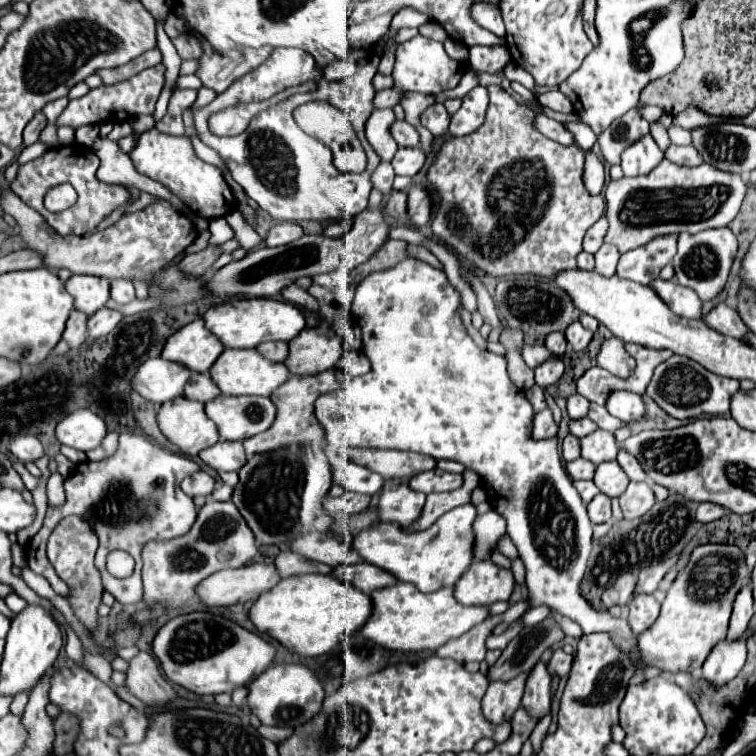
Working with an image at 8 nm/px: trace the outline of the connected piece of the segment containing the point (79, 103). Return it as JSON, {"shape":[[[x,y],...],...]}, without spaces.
{"shape":[[[158,64],[158,66],[146,68],[140,74],[132,76],[124,82],[112,84],[112,86],[100,86],[100,88],[90,90],[86,96],[82,96],[78,100],[70,100],[66,110],[58,116],[56,126],[80,128],[86,124],[100,124],[100,122],[108,122],[108,120],[124,122],[124,120],[130,120],[138,114],[152,114],[156,100],[162,92],[162,86],[164,86],[164,66]]]}

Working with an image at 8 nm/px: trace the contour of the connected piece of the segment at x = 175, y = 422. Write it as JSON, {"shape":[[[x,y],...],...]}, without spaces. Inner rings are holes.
{"shape":[[[176,398],[158,410],[162,434],[184,454],[196,456],[200,450],[218,442],[218,428],[206,416],[204,404],[188,398]]]}

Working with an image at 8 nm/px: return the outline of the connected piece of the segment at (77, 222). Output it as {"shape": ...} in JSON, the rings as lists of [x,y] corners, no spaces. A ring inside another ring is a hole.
{"shape":[[[60,146],[60,148],[50,148],[44,156],[20,166],[18,170],[18,176],[16,180],[12,182],[12,190],[26,202],[30,204],[34,210],[38,210],[46,222],[60,234],[60,236],[68,236],[68,234],[76,234],[76,236],[82,236],[90,230],[94,230],[112,210],[116,210],[118,206],[126,204],[130,194],[124,186],[110,186],[110,184],[104,184],[96,178],[96,170],[98,170],[98,156],[86,148],[86,146]],[[64,182],[70,182],[76,192],[78,192],[78,200],[74,206],[70,206],[68,210],[64,212],[58,212],[58,214],[52,214],[44,208],[44,196],[46,192],[56,186],[56,184],[64,184]]]}

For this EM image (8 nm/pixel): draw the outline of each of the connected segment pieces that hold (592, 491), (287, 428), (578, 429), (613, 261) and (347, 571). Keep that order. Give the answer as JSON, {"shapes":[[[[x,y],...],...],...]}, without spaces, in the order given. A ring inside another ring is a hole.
{"shapes":[[[[576,480],[574,482],[574,488],[578,490],[578,494],[584,500],[584,504],[588,504],[600,492],[592,480]]],[[[336,368],[320,372],[320,374],[314,374],[314,376],[296,376],[296,374],[290,376],[270,396],[272,402],[278,408],[274,424],[266,432],[244,440],[244,448],[246,448],[248,458],[258,454],[258,452],[270,452],[270,450],[276,450],[276,448],[288,446],[288,444],[308,444],[308,446],[312,444],[314,448],[322,448],[322,444],[324,444],[324,428],[320,428],[320,422],[316,420],[316,398],[320,394],[324,394],[324,392],[332,392],[332,390],[338,390],[338,388],[340,388],[340,376],[338,376]]],[[[588,418],[570,420],[570,424],[568,424],[568,430],[570,430],[570,434],[572,434],[572,436],[576,436],[576,438],[582,438],[582,436],[586,436],[586,434],[594,432],[594,430],[596,430],[596,424],[594,424],[592,420],[588,420]]],[[[602,244],[602,248],[594,254],[596,258],[596,266],[594,270],[600,274],[600,276],[614,276],[616,274],[616,264],[618,264],[618,250],[610,244]]],[[[368,562],[338,566],[338,568],[334,568],[334,576],[340,580],[346,580],[350,586],[354,586],[366,594],[372,594],[374,590],[380,590],[384,586],[392,586],[398,582],[390,572],[380,570],[378,566],[372,566]]]]}

